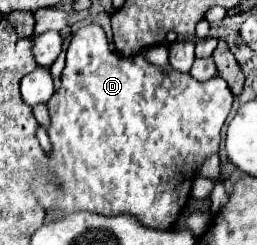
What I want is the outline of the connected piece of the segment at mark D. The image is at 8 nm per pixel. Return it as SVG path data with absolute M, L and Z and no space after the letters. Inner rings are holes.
M90 23L74 33L74 39L72 39L72 43L68 47L68 53L66 53L66 67L64 67L62 77L60 77L60 89L48 101L50 127L46 131L48 131L48 137L50 137L50 143L52 143L52 153L48 155L46 171L38 173L36 179L32 181L32 191L34 191L36 199L38 199L38 203L46 209L46 213L52 215L52 219L66 217L66 215L70 215L74 211L90 211L90 213L98 213L98 215L130 213L130 215L138 217L138 221L144 223L146 227L170 229L176 223L176 219L180 217L182 207L186 205L186 201L190 197L192 181L194 181L194 175L196 175L200 163L204 163L212 153L218 153L220 131L222 131L222 125L224 125L224 121L226 121L226 117L228 117L228 113L232 109L232 101L234 101L234 97L232 97L232 93L228 89L228 83L222 77L216 75L214 79L208 79L206 83L200 83L200 81L192 79L192 75L180 73L180 71L172 69L170 65L166 69L160 69L158 65L148 63L142 53L134 55L134 57L122 57L120 53L114 53L110 49L104 29L100 25L96 25L96 23ZM46 173L52 173L56 179L54 181L46 179L44 177Z

